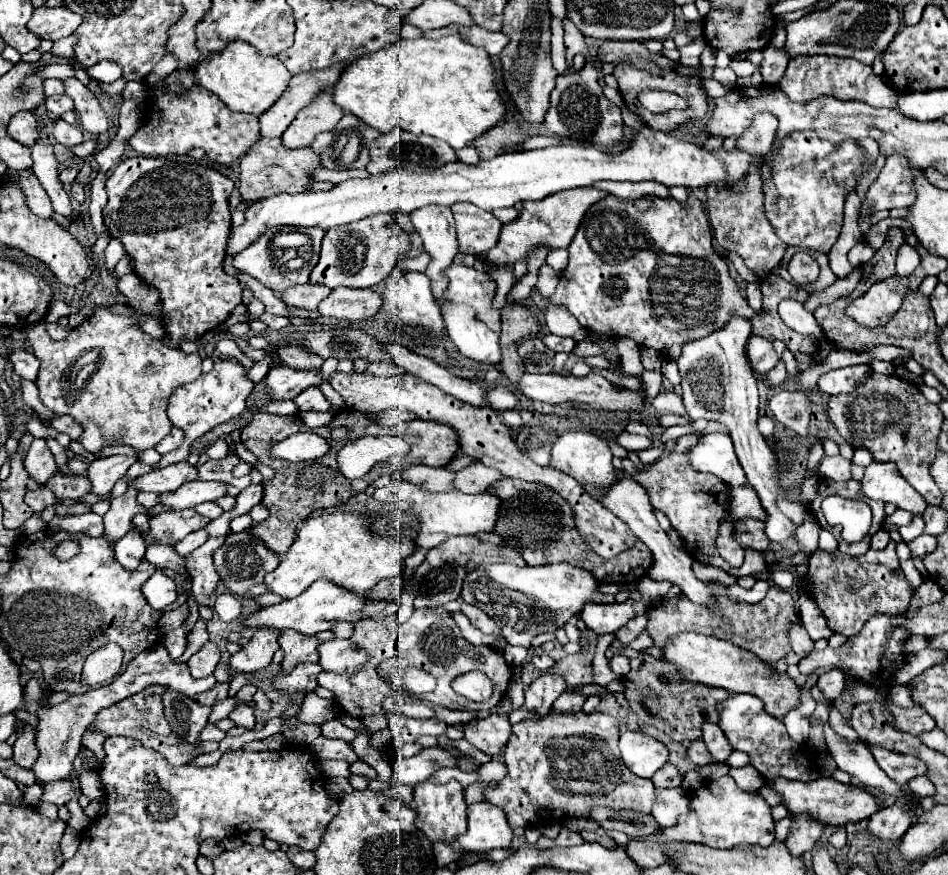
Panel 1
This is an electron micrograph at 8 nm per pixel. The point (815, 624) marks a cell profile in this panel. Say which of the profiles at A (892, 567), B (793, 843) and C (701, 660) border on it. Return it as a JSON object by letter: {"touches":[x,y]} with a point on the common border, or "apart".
{"A":{"touches":[818,609]},"B":"apart","C":"apart"}

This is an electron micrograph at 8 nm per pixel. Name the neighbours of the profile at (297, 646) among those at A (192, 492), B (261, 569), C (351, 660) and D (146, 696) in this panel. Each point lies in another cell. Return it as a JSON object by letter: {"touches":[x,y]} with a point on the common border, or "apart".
{"A":"apart","B":"apart","C":{"touches":[317,652]},"D":"apart"}

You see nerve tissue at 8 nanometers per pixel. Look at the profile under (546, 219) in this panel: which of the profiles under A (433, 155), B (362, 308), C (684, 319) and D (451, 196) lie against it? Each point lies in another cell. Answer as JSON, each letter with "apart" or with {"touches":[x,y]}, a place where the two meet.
{"A":"apart","B":"apart","C":{"touches":[583,217]},"D":{"touches":[556,192]}}

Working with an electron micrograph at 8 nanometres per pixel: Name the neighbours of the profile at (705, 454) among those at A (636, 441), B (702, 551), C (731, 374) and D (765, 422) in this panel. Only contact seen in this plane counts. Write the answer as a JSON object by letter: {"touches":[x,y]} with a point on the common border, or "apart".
{"A":"apart","B":{"touches":[703,471]},"C":{"touches":[738,459]},"D":"apart"}

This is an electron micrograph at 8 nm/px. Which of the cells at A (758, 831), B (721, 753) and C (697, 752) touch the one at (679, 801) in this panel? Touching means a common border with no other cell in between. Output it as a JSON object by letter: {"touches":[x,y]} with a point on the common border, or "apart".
{"A":{"touches":[680,816]},"B":"apart","C":"apart"}

